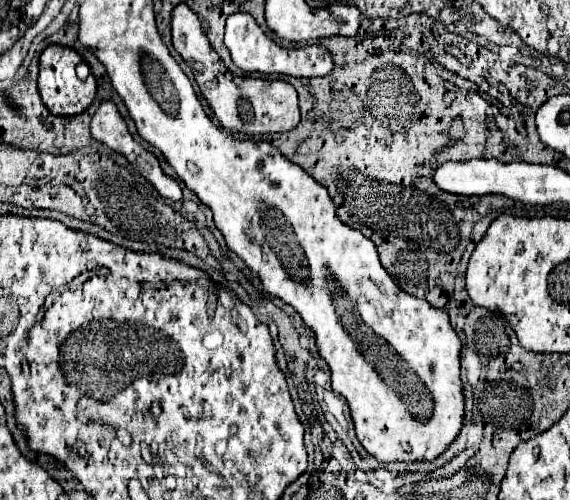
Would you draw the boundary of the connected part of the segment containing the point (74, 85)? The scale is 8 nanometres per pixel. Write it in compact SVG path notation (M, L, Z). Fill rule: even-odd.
M48 45L44 53L39 57L38 91L48 107L50 113L54 115L80 115L90 107L90 103L96 97L96 79L94 75L88 75L84 81L78 79L76 75L76 65L82 61L80 53L64 47L64 45Z

